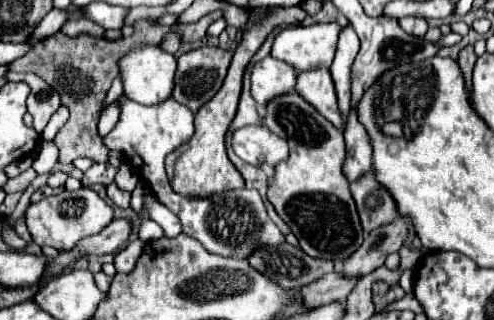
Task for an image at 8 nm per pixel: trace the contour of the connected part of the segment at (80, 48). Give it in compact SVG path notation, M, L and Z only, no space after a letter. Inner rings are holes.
M138 21L134 23L134 35L122 37L116 41L98 39L90 35L78 35L68 37L64 33L54 33L48 39L40 41L40 45L34 47L34 51L26 53L30 55L28 69L42 79L46 79L54 89L60 93L62 103L70 107L70 119L66 125L56 133L54 143L60 149L60 159L76 159L76 157L90 157L95 163L108 162L108 149L98 133L98 117L102 111L102 99L106 99L106 93L112 85L112 79L120 75L118 61L132 49L142 45L157 45L162 42L164 33L168 33L168 27L158 27L154 21Z

